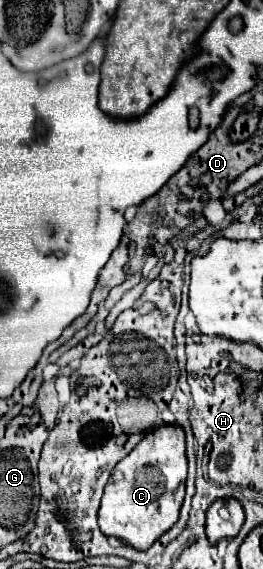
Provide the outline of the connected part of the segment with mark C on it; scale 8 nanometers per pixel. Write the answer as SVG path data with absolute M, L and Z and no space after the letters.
M161 426L149 432L127 458L123 458L101 498L99 528L105 536L115 536L135 550L147 550L159 536L163 536L177 520L185 498L187 456L185 432L179 426Z

